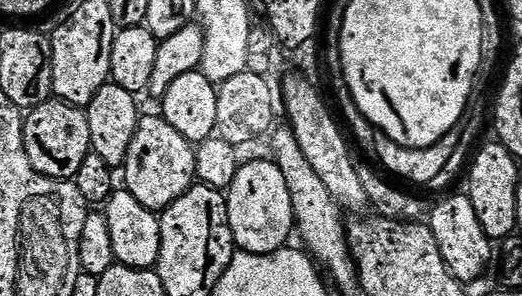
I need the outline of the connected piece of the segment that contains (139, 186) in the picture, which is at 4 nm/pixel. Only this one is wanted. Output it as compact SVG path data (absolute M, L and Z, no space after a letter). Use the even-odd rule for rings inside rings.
M158 114L140 118L128 156L130 158L125 163L125 169L130 172L128 192L151 212L161 213L169 209L196 184L198 166L194 144ZM133 157L140 158L137 161Z

